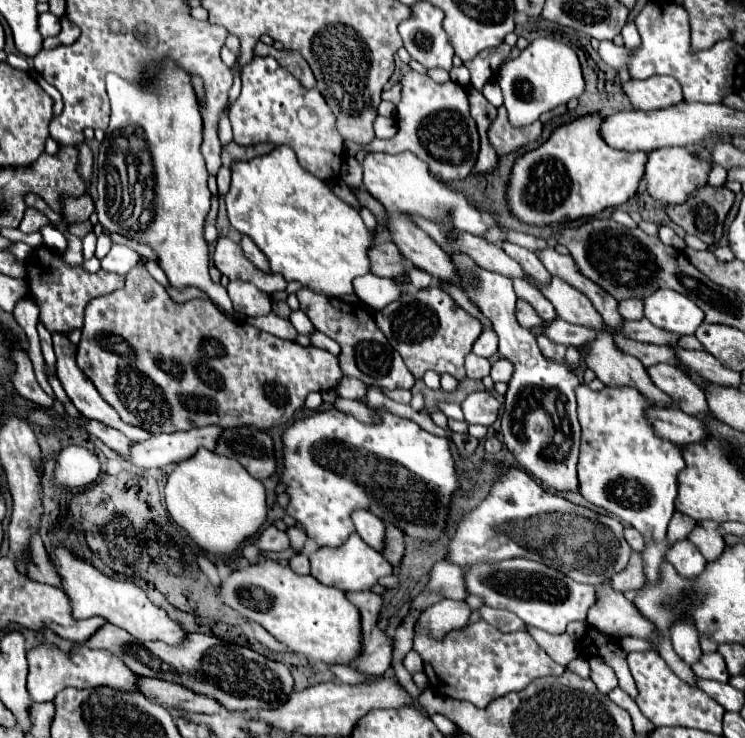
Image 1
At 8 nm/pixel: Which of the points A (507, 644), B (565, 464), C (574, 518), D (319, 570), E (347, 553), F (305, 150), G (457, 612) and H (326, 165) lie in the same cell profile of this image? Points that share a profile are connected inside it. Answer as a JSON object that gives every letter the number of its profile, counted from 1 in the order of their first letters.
{"A":1,"B":2,"C":3,"D":4,"E":4,"F":5,"G":6,"H":5}

